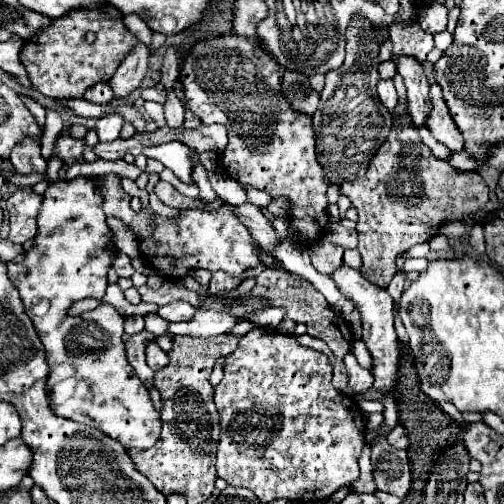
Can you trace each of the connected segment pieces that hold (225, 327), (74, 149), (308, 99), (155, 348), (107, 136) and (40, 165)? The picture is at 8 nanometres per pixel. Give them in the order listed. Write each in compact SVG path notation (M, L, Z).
M199 309L191 323L169 323L171 335L197 335L197 337L213 337L227 333L237 323L235 317L227 313L219 313L213 309Z
M67 129L57 137L55 141L55 149L53 153L59 153L63 163L83 163L83 147L85 147L85 141L83 139L73 139L67 135Z
M281 71L283 73L283 93L289 103L307 115L313 115L319 105L319 95L309 87L309 79L303 73L295 71Z
M149 343L147 345L147 363L153 371L159 371L161 367L165 367L169 363L169 359L167 359L167 353L161 351L157 343Z
M113 113L113 115L99 119L95 125L95 131L97 131L99 141L115 141L119 137L121 127L123 127L123 119Z
M23 141L23 145L15 145L9 159L15 171L21 175L47 171L47 161L39 153L39 141Z

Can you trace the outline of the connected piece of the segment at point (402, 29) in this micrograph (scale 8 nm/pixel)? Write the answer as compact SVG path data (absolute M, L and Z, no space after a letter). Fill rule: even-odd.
M419 23L391 25L389 35L393 41L391 61L395 61L395 53L407 53L407 57L415 57L419 63L425 63L427 53L433 49L433 35L421 31Z

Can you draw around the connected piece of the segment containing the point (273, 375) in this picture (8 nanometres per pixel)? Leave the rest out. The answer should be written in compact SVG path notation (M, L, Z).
M255 327L253 331L249 331L241 341L237 351L233 351L231 355L225 357L223 361L223 379L221 383L215 387L215 405L219 409L221 415L221 439L219 439L219 449L217 449L217 473L221 479L225 479L229 485L233 487L247 487L251 489L259 501L269 503L273 499L287 499L287 501L297 501L297 503L309 503L309 501L325 501L329 499L339 487L343 485L351 485L353 481L359 479L359 457L365 445L365 421L363 421L363 413L359 411L357 403L339 393L333 385L331 385L331 363L329 359L313 349L301 347L293 335L283 335L283 333L275 333L263 327Z

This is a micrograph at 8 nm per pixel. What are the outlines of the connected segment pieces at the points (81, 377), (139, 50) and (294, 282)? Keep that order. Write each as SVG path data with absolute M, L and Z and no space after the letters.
M75 177L75 179L71 179L71 181L63 181L63 179L61 179L61 181L57 181L57 183L51 183L51 185L47 187L47 191L43 193L43 205L41 205L39 217L37 217L37 227L39 227L39 231L37 231L37 235L35 235L35 239L33 239L33 249L25 253L25 259L23 259L21 263L7 263L7 269L9 269L9 279L11 279L11 283L17 287L19 295L21 295L21 299L23 299L25 313L31 317L31 321L33 321L33 325L35 325L35 329L37 329L37 335L39 335L39 339L41 339L41 343L43 343L43 347L45 347L45 359L47 359L47 365L49 365L47 389L49 389L49 407L51 407L51 411L53 411L55 415L59 415L59 417L65 417L65 419L71 419L71 421L77 421L77 423L87 423L87 425L99 429L99 431L103 431L107 437L111 437L111 439L123 443L125 449L131 449L131 447L135 447L135 449L149 449L149 447L153 447L153 445L157 443L157 439L159 439L159 435L161 435L161 415L159 415L159 411L155 409L155 405L153 405L153 401L151 401L151 397L149 397L147 387L135 377L135 371L133 371L131 365L127 363L125 345L123 345L123 341L121 341L121 337L123 337L123 317L121 317L111 305L97 307L95 311L85 311L85 313L79 315L79 317L71 317L71 315L69 315L69 307L71 307L75 301L85 299L85 297L101 299L101 297L105 295L105 289L107 289L107 271L109 271L111 261L113 261L115 251L117 251L115 247L109 247L109 245L113 243L113 233L111 233L111 229L109 229L109 225L107 225L107 221L105 221L103 209L101 209L101 205L103 205L103 195L99 193L99 181L101 181L99 177L87 177L87 179Z
M139 43L119 65L117 73L111 77L109 85L115 93L115 97L125 99L141 85L141 81L147 75L147 63L149 63L149 49L147 45Z
M277 265L277 269L265 269L257 277L257 285L255 285L253 293L265 297L271 307L283 307L287 311L287 317L291 317L295 323L307 325L309 327L307 333L311 337L323 339L331 347L331 351L337 359L343 359L343 355L349 353L351 341L353 341L351 329L347 327L347 323L343 319L339 319L339 315L327 305L323 295L307 279L303 279L295 273L289 273L281 265Z

